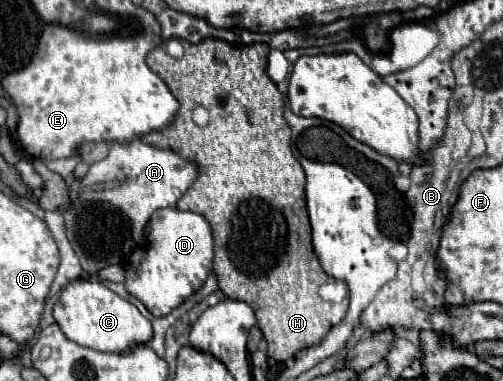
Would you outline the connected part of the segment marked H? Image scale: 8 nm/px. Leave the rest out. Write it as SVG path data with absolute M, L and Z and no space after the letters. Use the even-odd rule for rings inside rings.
M214 37L202 39L200 43L184 41L182 59L170 57L164 45L150 51L146 55L148 67L170 87L180 109L168 127L140 135L140 141L154 147L174 149L182 157L198 163L198 179L182 195L178 209L208 219L214 237L214 273L220 289L226 297L246 301L254 307L258 327L268 341L268 355L276 361L286 361L296 351L320 343L328 329L344 319L348 301L330 303L318 295L318 289L328 275L308 247L310 225L306 219L306 177L302 165L290 151L290 127L284 119L284 97L266 73L268 53L270 47L266 43L234 45ZM194 105L208 109L210 123L206 127L198 127L192 121Z

